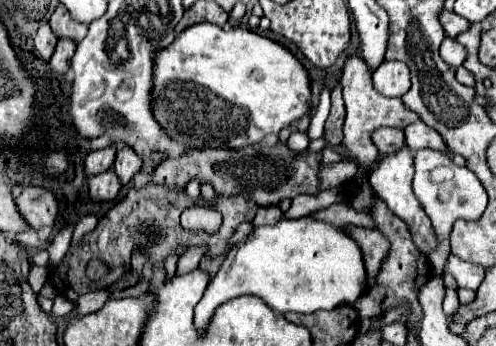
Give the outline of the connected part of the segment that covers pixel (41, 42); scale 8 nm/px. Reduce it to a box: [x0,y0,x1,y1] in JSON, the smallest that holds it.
[34,24,58,62]

